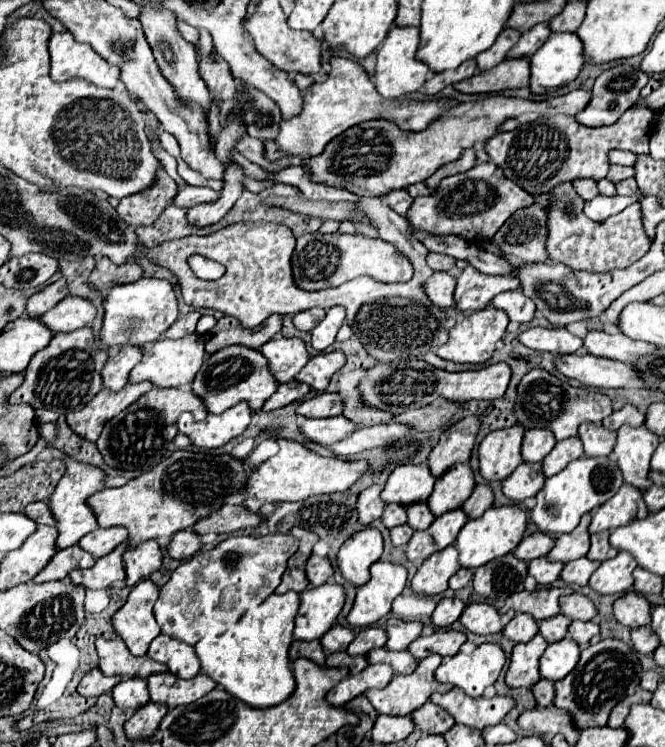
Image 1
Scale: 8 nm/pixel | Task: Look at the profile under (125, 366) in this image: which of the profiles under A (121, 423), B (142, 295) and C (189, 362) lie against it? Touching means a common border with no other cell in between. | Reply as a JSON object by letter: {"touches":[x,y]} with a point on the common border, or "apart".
{"A":"apart","B":{"touches":[129,343]},"C":{"touches":[134,366]}}

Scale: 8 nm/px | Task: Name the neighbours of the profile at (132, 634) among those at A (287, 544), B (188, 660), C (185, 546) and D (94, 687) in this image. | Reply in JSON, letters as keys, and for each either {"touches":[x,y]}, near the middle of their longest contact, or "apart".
{"A":{"touches":[153,613]},"B":{"touches":[151,642]},"C":"apart","D":"apart"}

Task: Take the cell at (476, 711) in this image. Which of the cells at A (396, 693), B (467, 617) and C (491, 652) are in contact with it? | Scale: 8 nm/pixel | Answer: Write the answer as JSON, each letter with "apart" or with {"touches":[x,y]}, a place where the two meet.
{"A":{"touches":[440,692]},"B":"apart","C":{"touches":[467,694]}}

